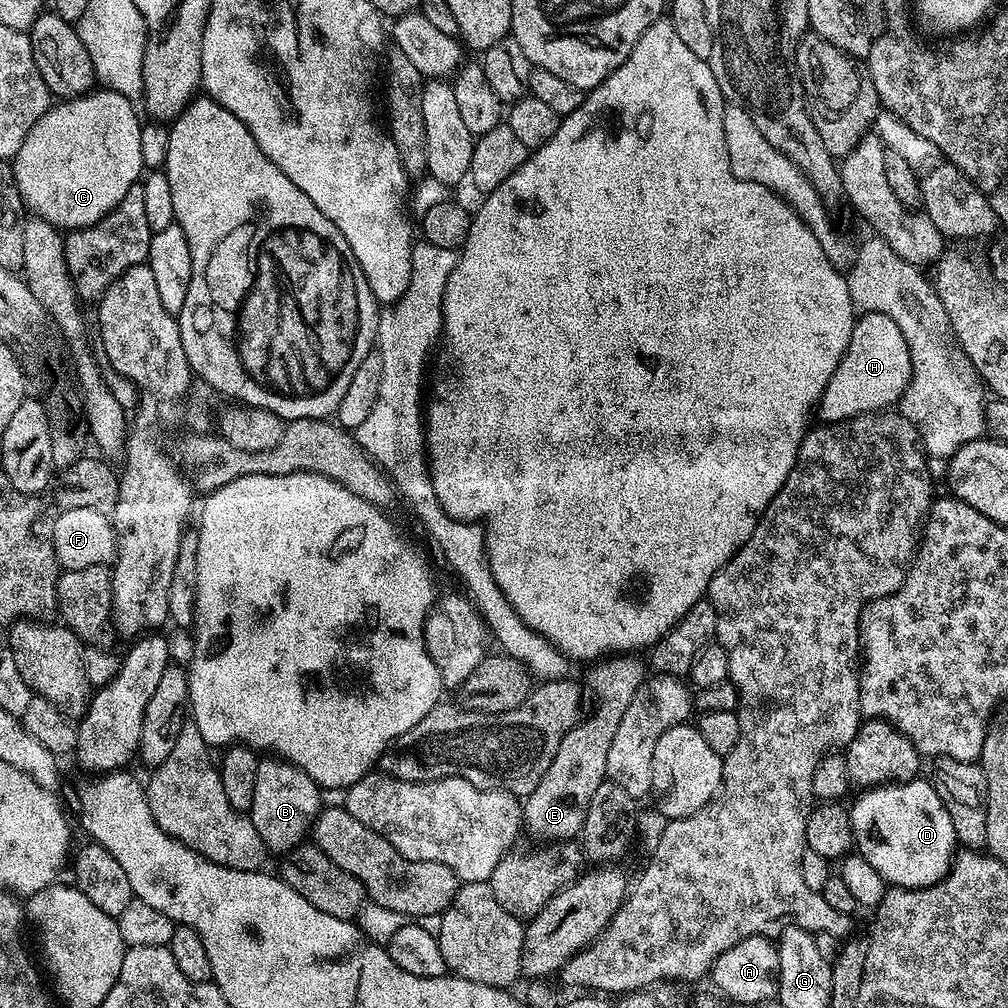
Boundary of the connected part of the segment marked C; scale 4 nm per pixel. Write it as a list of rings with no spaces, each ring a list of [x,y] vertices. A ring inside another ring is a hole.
[[[93,90],[82,96],[61,99],[37,116],[11,161],[12,178],[25,209],[29,213],[32,211],[35,219],[50,222],[61,230],[85,228],[110,214],[110,210],[126,198],[126,190],[137,184],[145,171],[140,133],[142,120],[136,117],[136,108],[137,105],[122,94]]]

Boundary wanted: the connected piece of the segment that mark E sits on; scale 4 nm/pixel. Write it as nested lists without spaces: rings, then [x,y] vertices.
[[[617,654],[611,658],[601,659],[593,663],[588,672],[588,684],[600,696],[600,709],[593,716],[588,715],[562,738],[562,746],[558,746],[558,754],[554,754],[554,762],[546,766],[546,774],[537,784],[533,784],[532,792],[522,804],[522,824],[532,836],[537,836],[540,842],[568,842],[579,837],[584,830],[586,810],[590,810],[590,798],[594,798],[594,790],[602,786],[608,774],[608,755],[610,742],[618,730],[618,722],[622,722],[622,714],[626,714],[626,706],[634,702],[634,694],[646,679],[646,664],[632,654]]]

